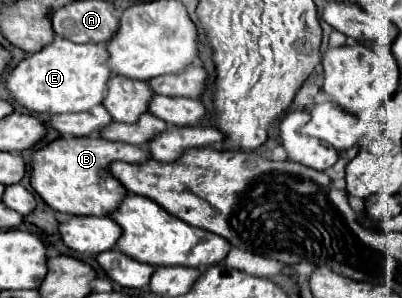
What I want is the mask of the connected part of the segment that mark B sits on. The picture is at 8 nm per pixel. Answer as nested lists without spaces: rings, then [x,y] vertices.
[[[100,136],[54,140],[34,154],[32,188],[56,212],[68,212],[78,216],[110,216],[128,196],[128,190],[110,174],[110,164],[116,160],[142,164],[152,160],[152,156],[142,146],[110,142]]]

